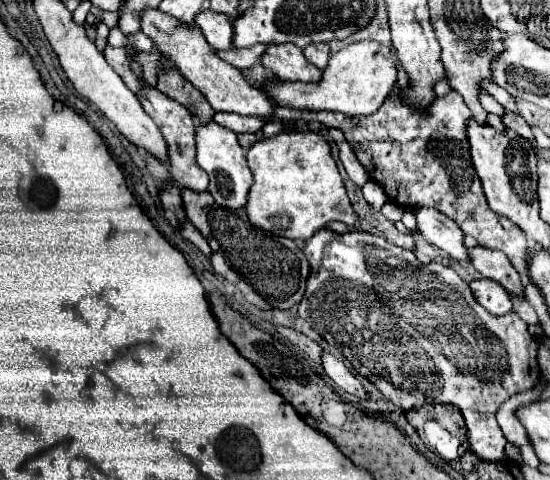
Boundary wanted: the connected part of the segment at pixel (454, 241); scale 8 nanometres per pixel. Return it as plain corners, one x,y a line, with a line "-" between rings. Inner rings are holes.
417,207
409,209
417,219
417,231
441,251
451,255
453,259
467,259
467,247
463,245
463,233
449,217
441,215
437,209
431,207

